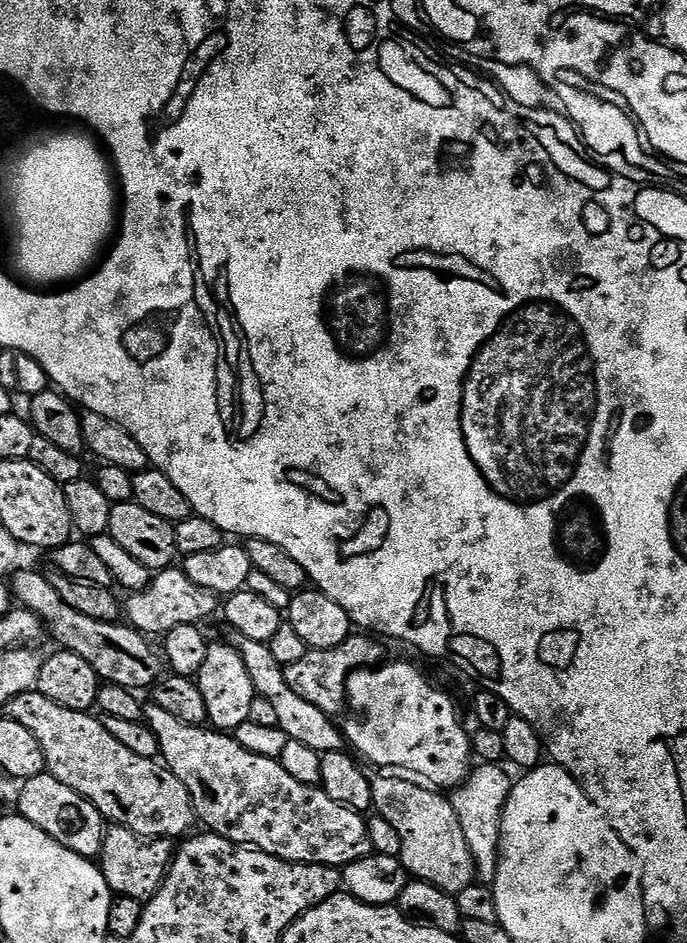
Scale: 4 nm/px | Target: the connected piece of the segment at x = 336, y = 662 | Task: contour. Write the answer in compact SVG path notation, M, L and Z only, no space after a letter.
M353 634L346 638L346 642L342 642L342 646L334 646L330 650L309 650L302 658L298 658L298 662L284 668L284 677L294 694L306 698L310 706L318 706L318 710L322 710L329 718L336 718L346 708L350 673L358 668L379 665L385 659L384 648L379 642L372 634Z

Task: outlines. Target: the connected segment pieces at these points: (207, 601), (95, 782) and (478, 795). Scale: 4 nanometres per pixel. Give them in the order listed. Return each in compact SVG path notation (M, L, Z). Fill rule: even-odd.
M179 567L165 568L163 572L153 575L151 584L140 592L133 592L126 600L126 620L136 631L145 634L160 632L166 634L174 630L174 626L187 624L199 625L203 616L217 611L218 597L214 592L203 592Z
M35 690L18 694L18 698L10 698L2 712L7 719L22 722L22 726L26 726L26 730L30 730L30 734L34 734L34 738L42 742L42 750L48 763L47 771L99 808L105 821L129 828L131 832L137 832L145 838L172 838L168 836L180 835L183 837L193 831L192 820L194 824L197 814L186 786L182 786L182 782L178 782L176 775L163 763L150 758L138 758L138 754L126 750L126 746L122 746L122 742L118 742L118 738L114 738L110 730L100 725L95 715L66 710L66 706L50 702L46 694Z
M477 763L469 771L467 778L450 792L454 814L458 816L458 826L462 826L466 846L470 846L470 854L474 858L476 879L479 883L489 886L496 882L504 807L510 798L514 783L513 777L508 777L507 770L509 771L507 767L500 764Z

